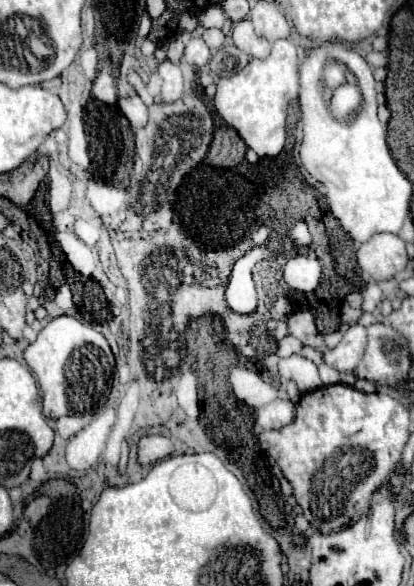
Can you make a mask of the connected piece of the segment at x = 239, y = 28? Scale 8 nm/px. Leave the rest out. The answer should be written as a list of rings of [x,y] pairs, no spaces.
[[[241,20],[233,26],[233,32],[231,32],[231,38],[233,38],[233,44],[243,50],[245,54],[249,54],[251,58],[267,58],[269,56],[269,50],[271,50],[271,44],[257,36],[253,32],[253,24],[249,20]]]

